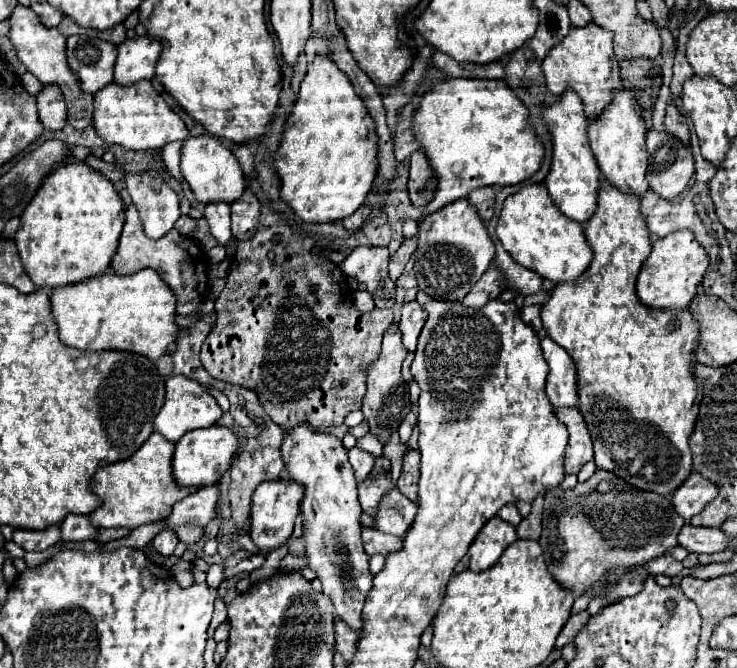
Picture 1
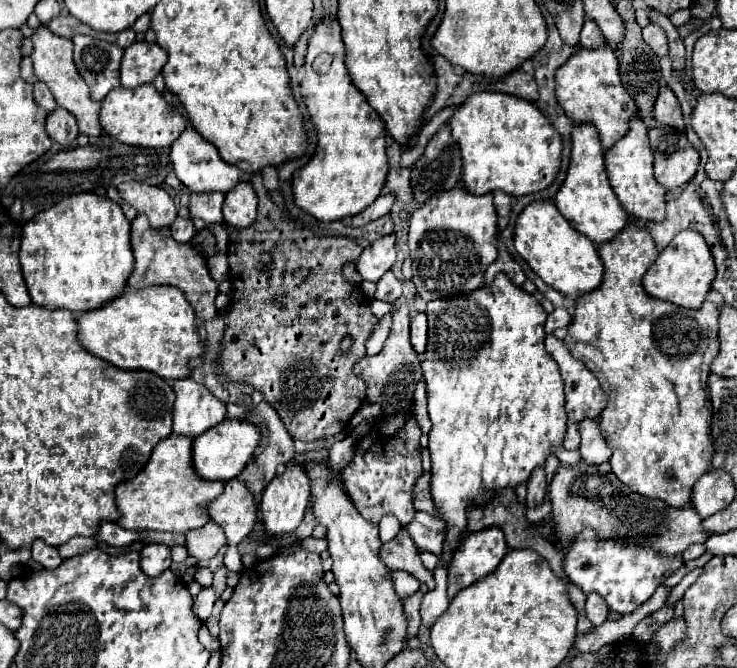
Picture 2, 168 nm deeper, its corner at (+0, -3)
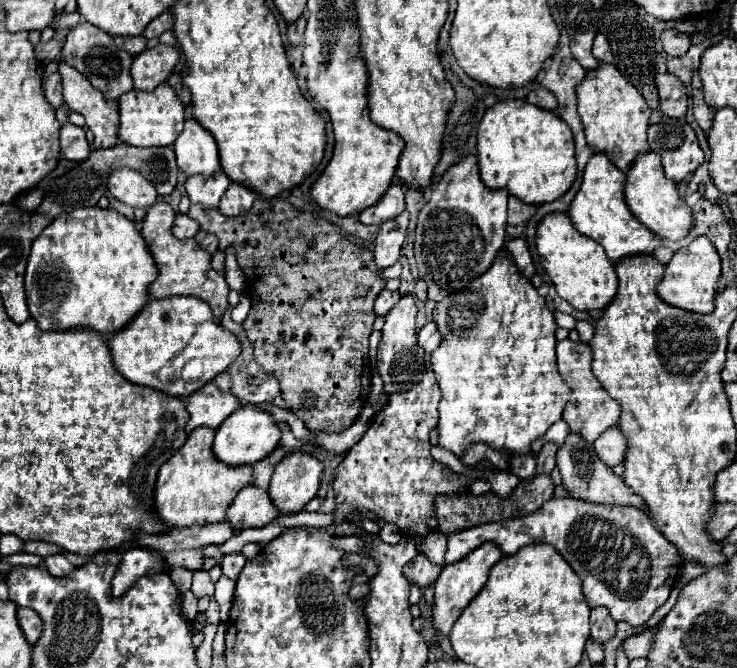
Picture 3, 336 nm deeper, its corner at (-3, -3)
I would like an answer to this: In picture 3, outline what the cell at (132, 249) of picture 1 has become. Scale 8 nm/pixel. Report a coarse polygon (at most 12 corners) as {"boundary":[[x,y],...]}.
{"boundary":[[169,203],[147,209],[141,235],[159,269],[149,297],[193,295],[219,319],[225,277],[195,239],[171,233]]}

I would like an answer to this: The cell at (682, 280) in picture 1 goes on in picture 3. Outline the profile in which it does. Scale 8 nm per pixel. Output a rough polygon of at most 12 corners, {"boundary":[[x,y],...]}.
{"boundary":[[707,237],[665,265],[657,295],[711,313],[721,261]]}

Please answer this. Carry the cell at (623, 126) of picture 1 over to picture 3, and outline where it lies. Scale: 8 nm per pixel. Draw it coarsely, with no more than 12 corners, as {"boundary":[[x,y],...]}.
{"boundary":[[655,151],[625,173],[625,201],[655,235],[677,241],[693,225]]}

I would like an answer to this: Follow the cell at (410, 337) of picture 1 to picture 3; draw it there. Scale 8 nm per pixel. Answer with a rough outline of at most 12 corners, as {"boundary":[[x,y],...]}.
{"boundary":[[425,323],[417,333],[417,345],[433,353],[441,343],[437,325]]}

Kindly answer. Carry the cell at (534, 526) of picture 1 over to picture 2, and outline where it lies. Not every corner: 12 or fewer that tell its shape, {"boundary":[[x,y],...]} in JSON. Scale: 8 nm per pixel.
{"boundary":[[544,467],[528,479],[526,505],[538,507],[546,495]]}

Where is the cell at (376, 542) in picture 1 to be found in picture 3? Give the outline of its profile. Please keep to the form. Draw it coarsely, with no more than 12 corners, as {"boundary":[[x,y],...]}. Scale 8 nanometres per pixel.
{"boundary":[[423,553],[403,567],[403,575],[419,583],[431,585],[441,573]]}

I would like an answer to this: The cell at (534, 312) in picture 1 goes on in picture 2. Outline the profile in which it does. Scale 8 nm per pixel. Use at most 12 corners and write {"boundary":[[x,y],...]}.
{"boundary":[[554,309],[546,321],[546,333],[568,327],[572,315],[566,309]]}

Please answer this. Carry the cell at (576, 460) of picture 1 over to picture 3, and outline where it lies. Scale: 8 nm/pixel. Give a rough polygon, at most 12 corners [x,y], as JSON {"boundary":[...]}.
{"boundary":[[609,427],[593,449],[605,465],[619,465],[625,449],[623,435]]}

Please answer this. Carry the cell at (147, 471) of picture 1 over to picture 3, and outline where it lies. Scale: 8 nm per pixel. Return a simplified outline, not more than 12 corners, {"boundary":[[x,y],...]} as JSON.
{"boundary":[[199,427],[159,469],[153,509],[169,527],[225,521],[253,467],[219,465]]}

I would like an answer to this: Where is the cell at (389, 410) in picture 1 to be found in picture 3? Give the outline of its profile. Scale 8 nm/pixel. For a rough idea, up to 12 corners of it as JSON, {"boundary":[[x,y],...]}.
{"boundary":[[403,295],[381,329],[377,371],[385,393],[421,381],[417,305]]}

